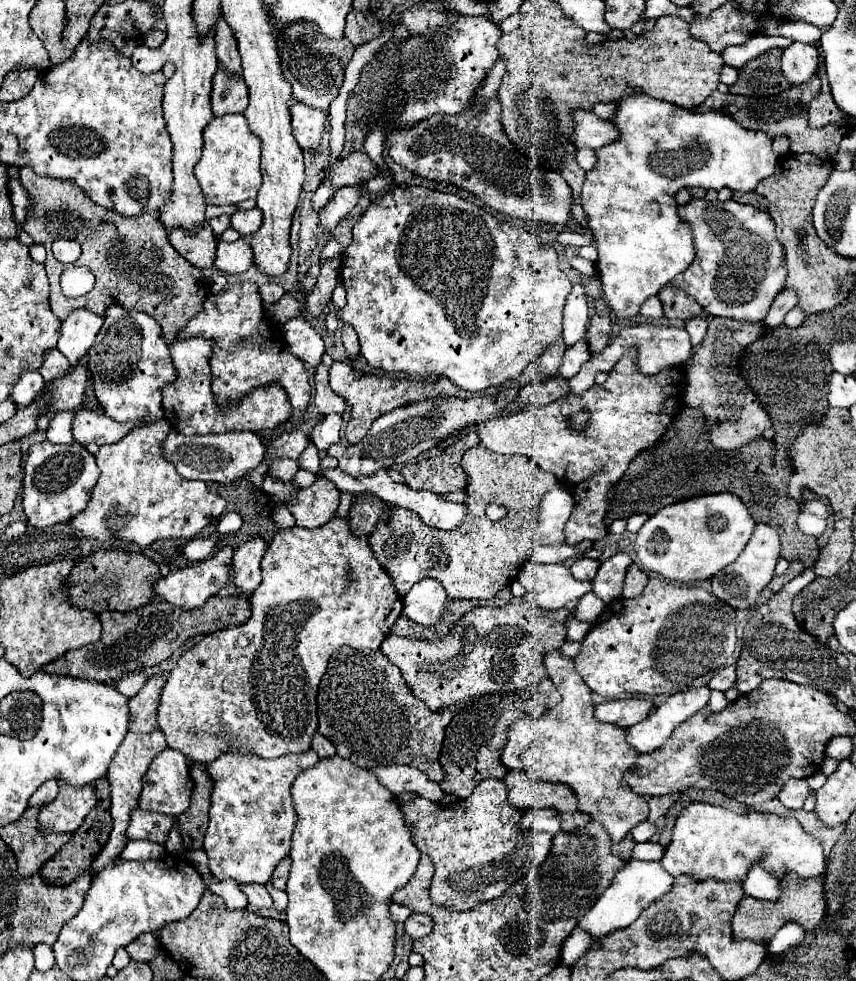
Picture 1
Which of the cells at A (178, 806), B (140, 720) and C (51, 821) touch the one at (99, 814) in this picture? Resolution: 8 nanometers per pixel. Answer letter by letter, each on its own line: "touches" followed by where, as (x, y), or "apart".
A: apart
B: touches (111, 822)
C: touches (89, 812)

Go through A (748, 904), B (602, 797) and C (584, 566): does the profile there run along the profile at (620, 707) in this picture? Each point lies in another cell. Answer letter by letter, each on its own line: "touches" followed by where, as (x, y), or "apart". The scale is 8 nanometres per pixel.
A: apart
B: touches (606, 722)
C: apart

